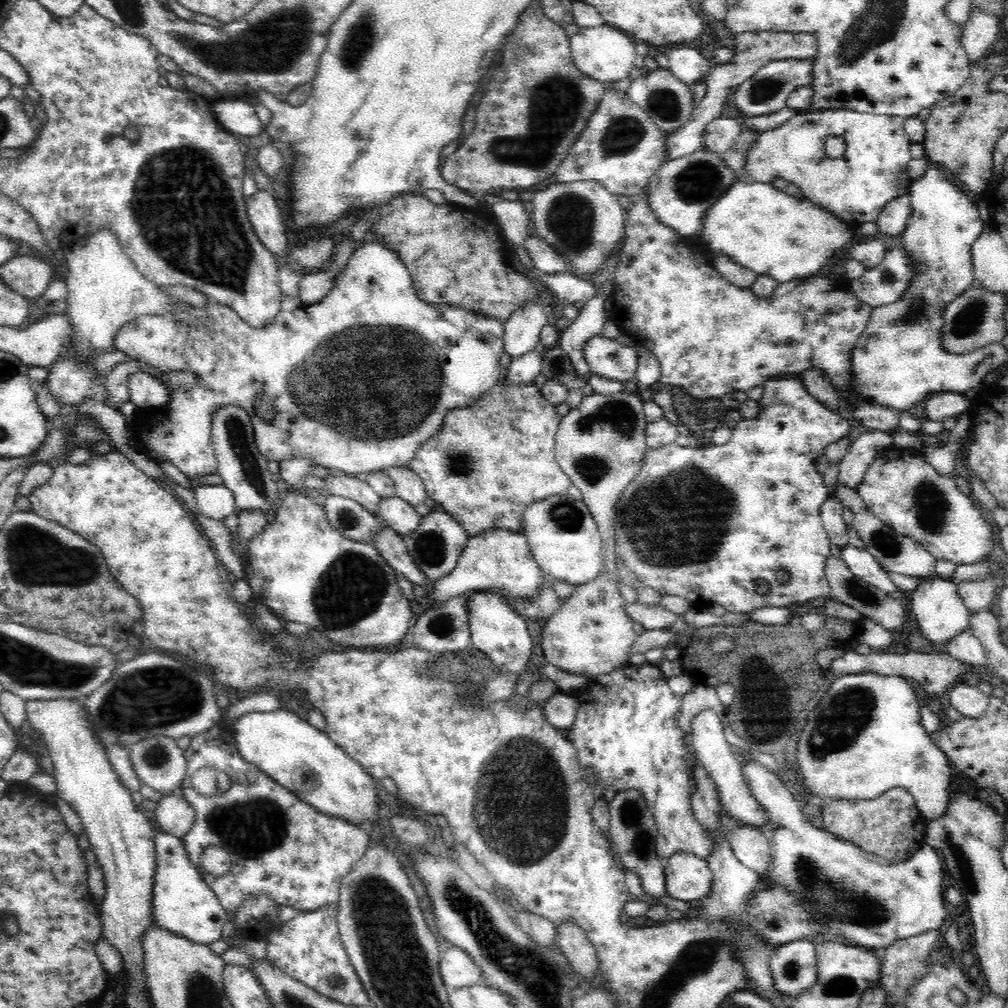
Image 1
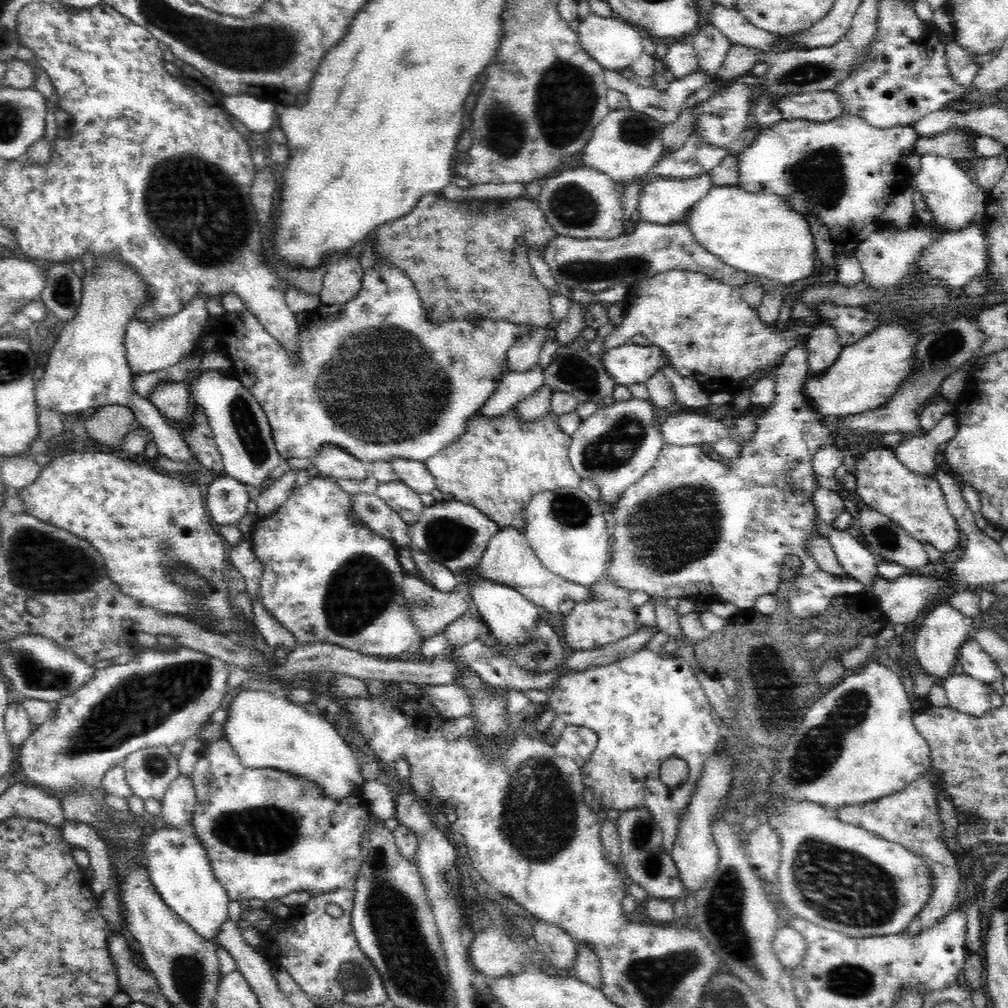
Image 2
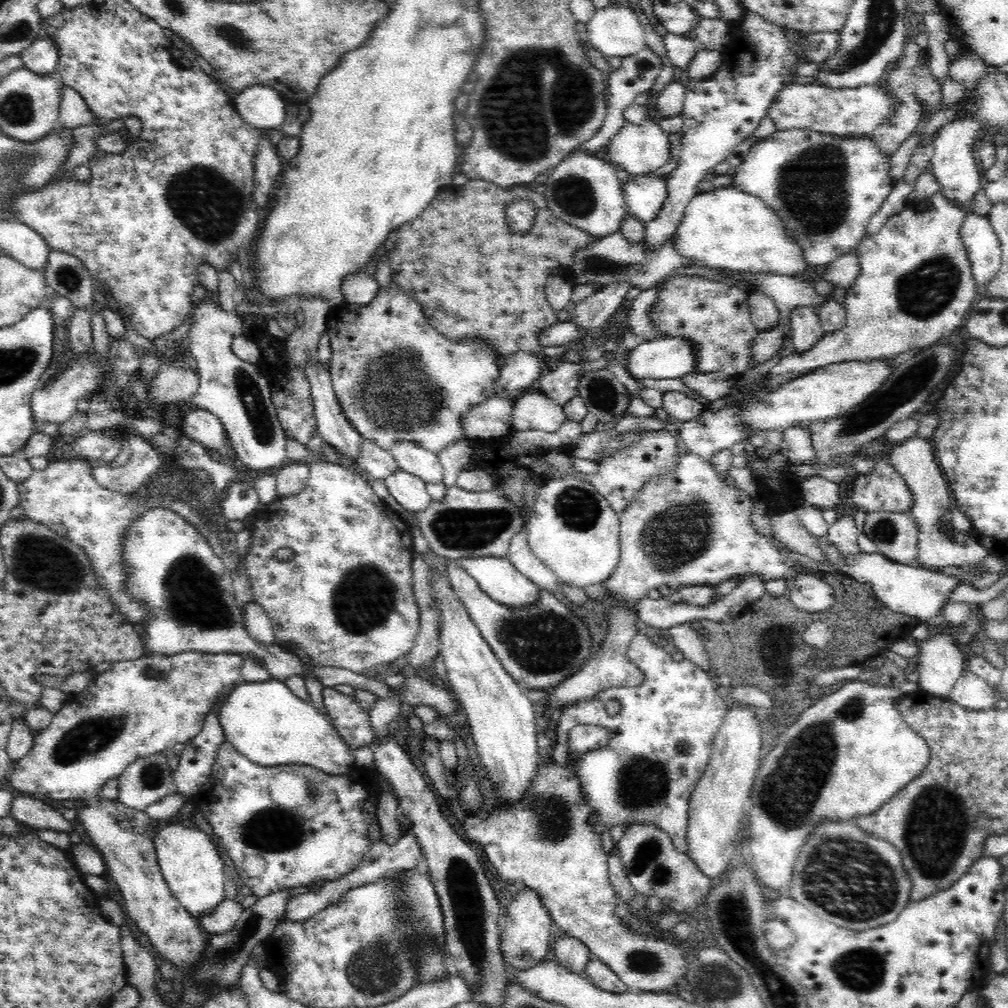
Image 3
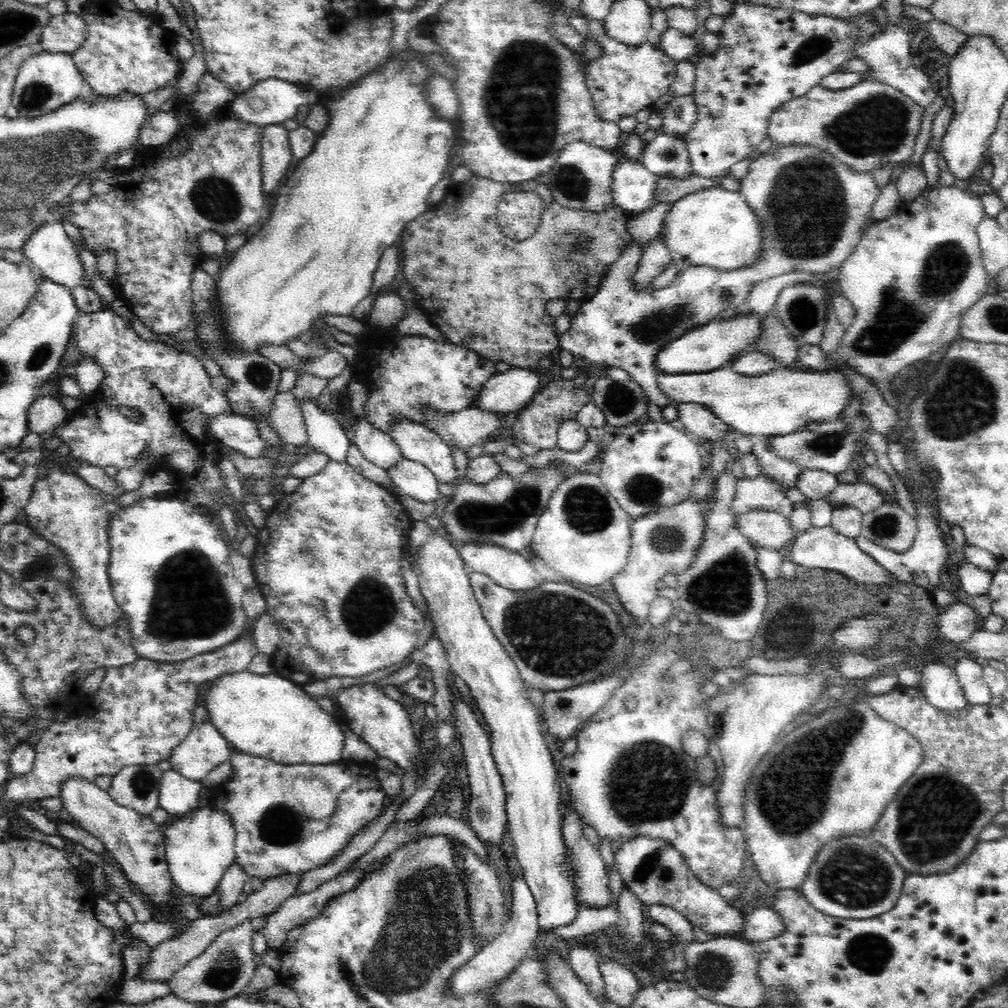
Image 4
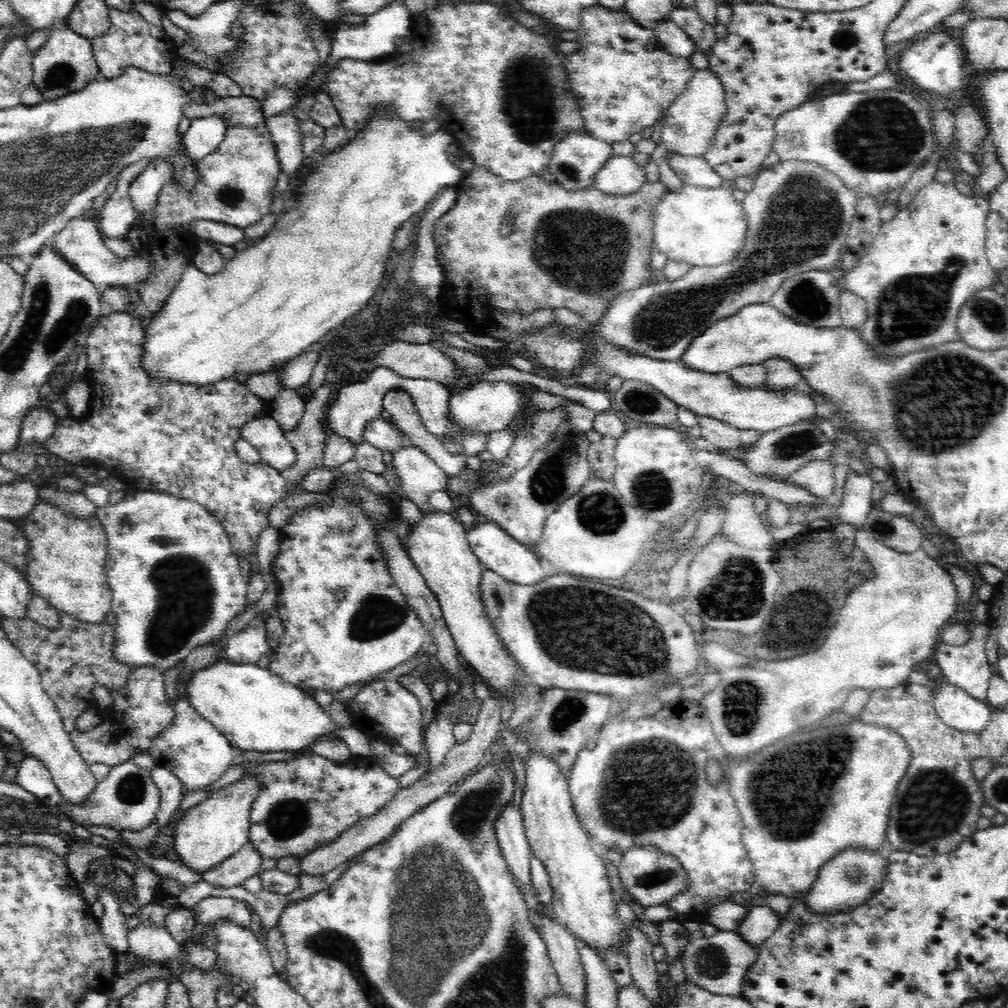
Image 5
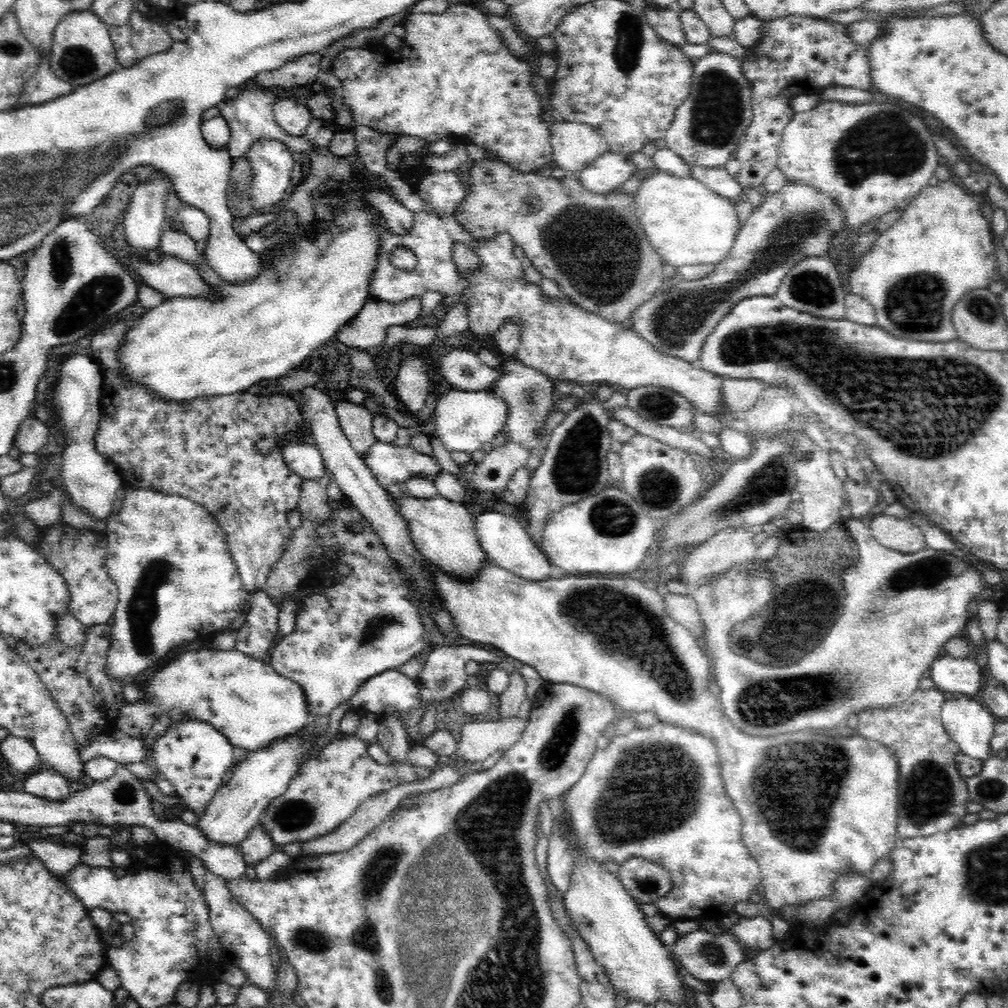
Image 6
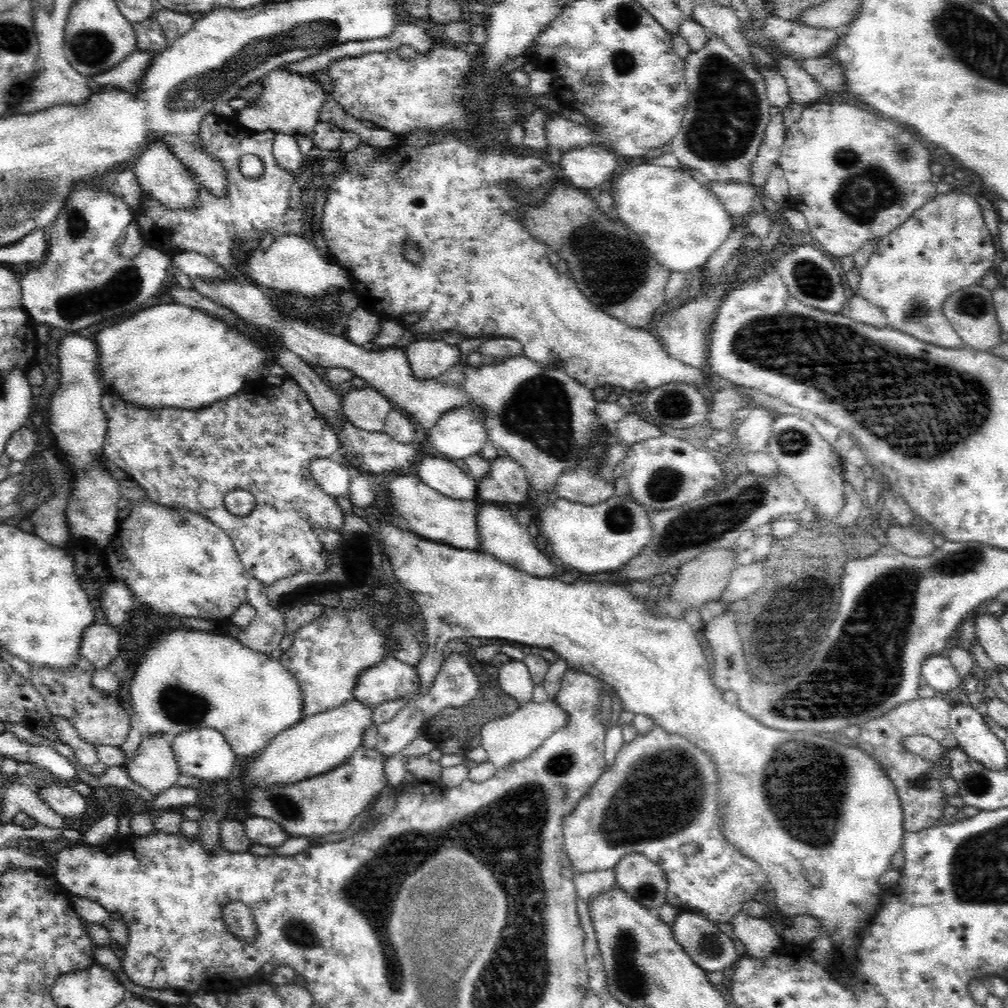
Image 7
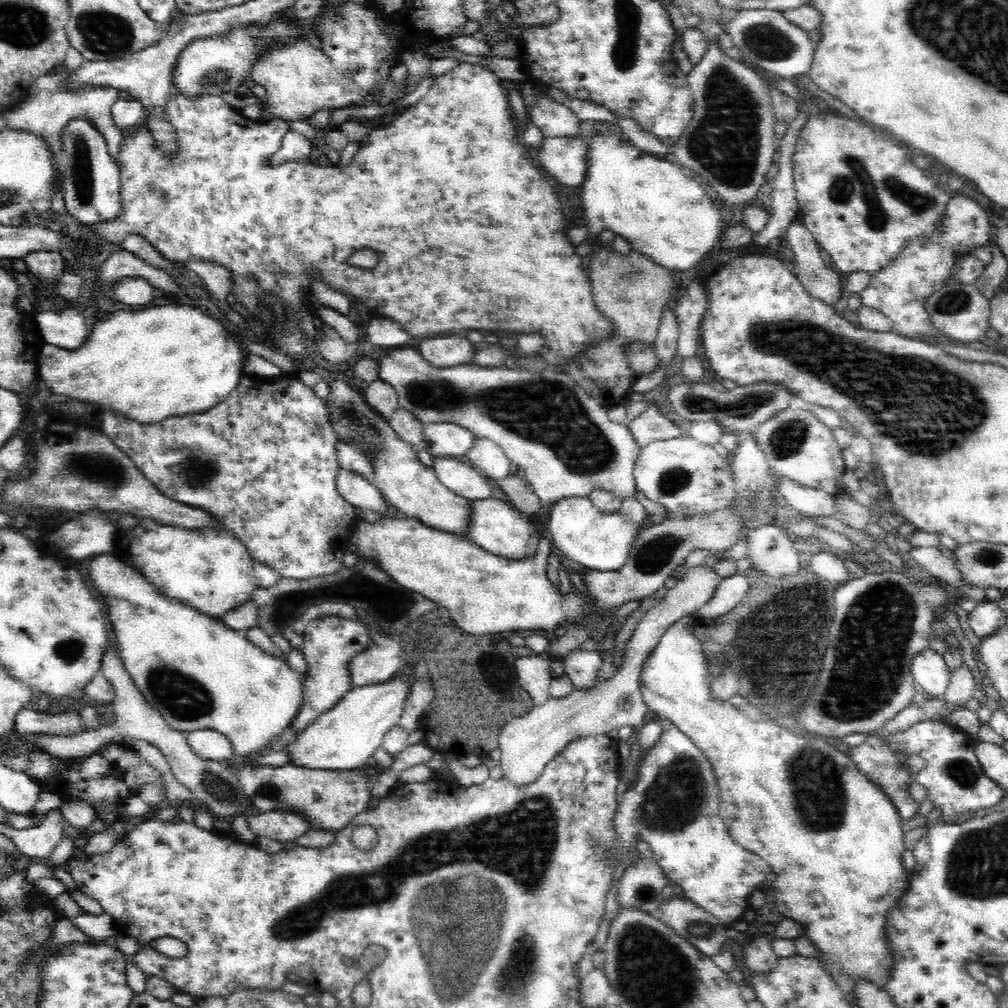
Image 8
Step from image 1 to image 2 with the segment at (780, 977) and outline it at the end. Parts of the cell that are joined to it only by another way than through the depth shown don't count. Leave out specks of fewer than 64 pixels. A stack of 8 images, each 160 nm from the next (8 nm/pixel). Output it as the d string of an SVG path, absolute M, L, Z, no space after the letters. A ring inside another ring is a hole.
M788 925L779 927L771 945L780 963L788 970L798 966L804 958L806 941L800 932Z

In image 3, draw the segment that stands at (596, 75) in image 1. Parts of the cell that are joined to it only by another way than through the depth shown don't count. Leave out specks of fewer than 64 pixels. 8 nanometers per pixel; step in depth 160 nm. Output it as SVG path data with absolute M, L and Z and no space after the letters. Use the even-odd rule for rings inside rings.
M628 4L597 9L586 23L586 30L588 44L606 58L624 58L647 48L644 29Z

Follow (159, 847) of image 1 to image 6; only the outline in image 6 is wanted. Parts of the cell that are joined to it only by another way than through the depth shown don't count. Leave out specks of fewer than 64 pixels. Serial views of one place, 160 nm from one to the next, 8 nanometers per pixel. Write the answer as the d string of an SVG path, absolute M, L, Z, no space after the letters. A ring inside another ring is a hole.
M302 729L277 738L260 750L252 751L245 760L237 762L232 768L225 784L214 794L195 826L216 843L239 846L248 833L259 824L266 807L273 799L286 792L290 780L298 774L300 767L308 762L308 752L312 750L316 740L316 733Z

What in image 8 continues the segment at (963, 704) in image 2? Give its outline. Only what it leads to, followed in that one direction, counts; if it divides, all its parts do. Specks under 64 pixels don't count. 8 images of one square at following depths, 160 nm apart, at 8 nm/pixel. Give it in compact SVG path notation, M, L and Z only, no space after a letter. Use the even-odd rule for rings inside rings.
M931 649L914 658L911 675L914 683L926 691L927 697L942 698L951 682L951 672L943 656Z

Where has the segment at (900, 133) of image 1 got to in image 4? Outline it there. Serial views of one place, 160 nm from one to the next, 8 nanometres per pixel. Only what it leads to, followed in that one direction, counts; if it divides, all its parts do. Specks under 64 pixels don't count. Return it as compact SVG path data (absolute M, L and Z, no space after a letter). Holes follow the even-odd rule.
M774 146L766 154L757 154L750 166L749 174L740 181L739 194L746 200L759 219L763 240L759 259L754 266L738 270L718 270L712 266L690 266L682 269L670 286L660 289L638 289L635 286L636 263L642 255L640 245L634 240L628 244L622 256L609 269L600 290L584 302L571 318L571 327L562 336L558 335L559 350L569 350L573 356L588 360L606 369L613 367L626 370L645 391L650 400L660 407L672 404L659 389L656 370L658 352L678 340L684 332L692 330L720 316L747 306L750 290L763 280L789 273L808 272L829 274L838 271L844 260L852 254L864 232L868 230L874 202L881 189L873 175L858 173L828 151L818 147Z

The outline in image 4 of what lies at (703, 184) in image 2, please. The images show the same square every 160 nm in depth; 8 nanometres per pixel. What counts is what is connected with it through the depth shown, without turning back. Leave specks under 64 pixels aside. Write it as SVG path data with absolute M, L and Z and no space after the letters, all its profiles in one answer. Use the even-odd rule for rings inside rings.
M624 159L617 162L612 179L614 203L631 217L652 209L656 200L658 176L649 172L638 160Z

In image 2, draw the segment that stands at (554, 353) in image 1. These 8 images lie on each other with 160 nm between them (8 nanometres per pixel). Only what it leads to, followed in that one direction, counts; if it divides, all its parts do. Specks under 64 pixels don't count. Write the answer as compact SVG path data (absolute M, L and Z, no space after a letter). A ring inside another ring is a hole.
M560 346L552 362L544 368L544 384L553 391L564 391L573 394L579 403L594 402L604 405L611 400L616 381L602 365L600 355L589 353L586 349L573 351L569 346Z

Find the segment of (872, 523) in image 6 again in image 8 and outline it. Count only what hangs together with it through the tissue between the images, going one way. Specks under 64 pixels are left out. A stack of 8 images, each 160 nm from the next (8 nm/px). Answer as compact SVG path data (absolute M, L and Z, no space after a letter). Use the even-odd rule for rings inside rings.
M916 546L910 552L913 565L920 572L930 574L932 578L944 582L949 588L956 588L966 598L985 599L984 589L964 583L962 573L956 569L954 561L944 556L937 548Z

